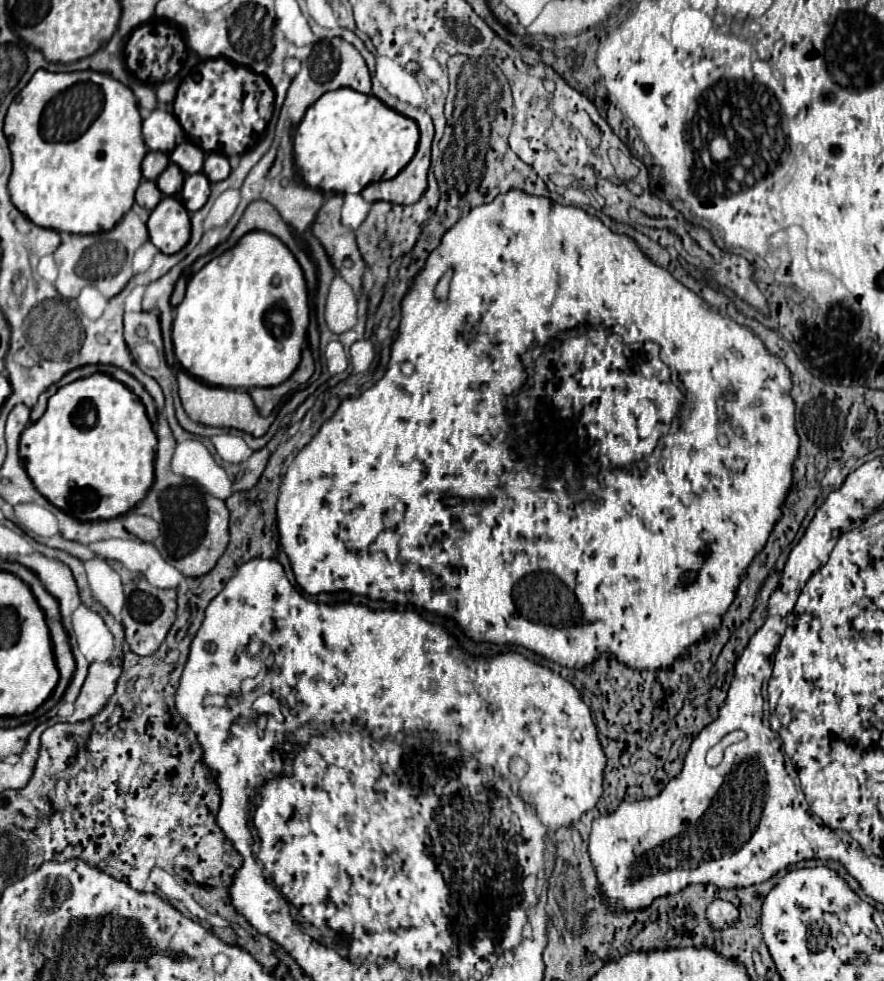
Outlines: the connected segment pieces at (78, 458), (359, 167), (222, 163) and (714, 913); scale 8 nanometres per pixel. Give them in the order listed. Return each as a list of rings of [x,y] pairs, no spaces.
[[[95,372],[87,378],[79,378],[63,388],[57,390],[57,394],[53,394],[49,398],[49,404],[47,404],[47,410],[45,414],[41,416],[39,422],[33,422],[29,428],[23,430],[21,434],[21,444],[19,444],[19,452],[21,452],[21,460],[25,460],[25,470],[29,474],[29,478],[33,480],[33,484],[37,486],[37,490],[51,502],[55,504],[57,508],[65,510],[65,514],[77,518],[77,520],[109,520],[109,518],[117,518],[121,514],[127,514],[131,512],[139,500],[145,498],[147,490],[151,488],[151,484],[155,482],[155,474],[153,474],[153,460],[155,460],[155,446],[157,446],[157,436],[151,428],[151,422],[147,418],[147,412],[145,412],[145,406],[141,404],[139,396],[135,392],[131,392],[125,384],[121,384],[119,380],[107,376],[107,374],[101,374],[101,372]]]
[[[339,88],[323,94],[313,106],[309,106],[295,134],[295,166],[303,182],[311,188],[319,188],[331,194],[359,194],[371,182],[395,178],[405,168],[417,148],[419,128],[413,118],[407,118],[393,108],[385,106],[371,94],[361,94],[351,88]]]
[[[207,154],[203,172],[207,174],[207,178],[211,182],[225,180],[229,176],[229,160],[227,160],[227,156],[223,156],[223,154]]]
[[[716,899],[708,906],[705,916],[713,930],[725,930],[737,922],[739,910],[731,902]]]

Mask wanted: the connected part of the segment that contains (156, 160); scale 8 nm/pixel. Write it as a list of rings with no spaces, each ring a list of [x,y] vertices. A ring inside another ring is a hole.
[[[147,152],[147,156],[143,158],[143,176],[147,180],[157,180],[159,174],[169,166],[169,156],[165,152]]]

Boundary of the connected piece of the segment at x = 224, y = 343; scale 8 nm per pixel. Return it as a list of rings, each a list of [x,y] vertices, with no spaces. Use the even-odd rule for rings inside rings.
[[[253,230],[247,232],[245,236],[239,238],[239,242],[223,252],[221,256],[213,258],[209,264],[205,264],[187,284],[187,292],[185,298],[181,300],[181,304],[175,308],[175,320],[173,320],[173,346],[175,346],[175,356],[181,362],[181,366],[193,374],[195,378],[213,384],[213,386],[225,386],[225,388],[253,388],[253,386],[279,386],[281,382],[285,382],[293,370],[299,366],[301,360],[301,346],[303,340],[307,336],[307,326],[309,326],[309,298],[307,298],[307,282],[305,282],[305,274],[303,268],[299,266],[299,262],[295,260],[293,252],[273,234],[269,232],[261,232],[261,230]],[[273,278],[279,278],[279,284],[273,284]]]

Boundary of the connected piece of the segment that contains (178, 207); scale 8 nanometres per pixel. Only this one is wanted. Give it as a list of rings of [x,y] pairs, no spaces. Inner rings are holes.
[[[165,196],[151,212],[147,220],[149,240],[163,252],[175,254],[189,240],[189,212],[187,208],[173,196]]]

